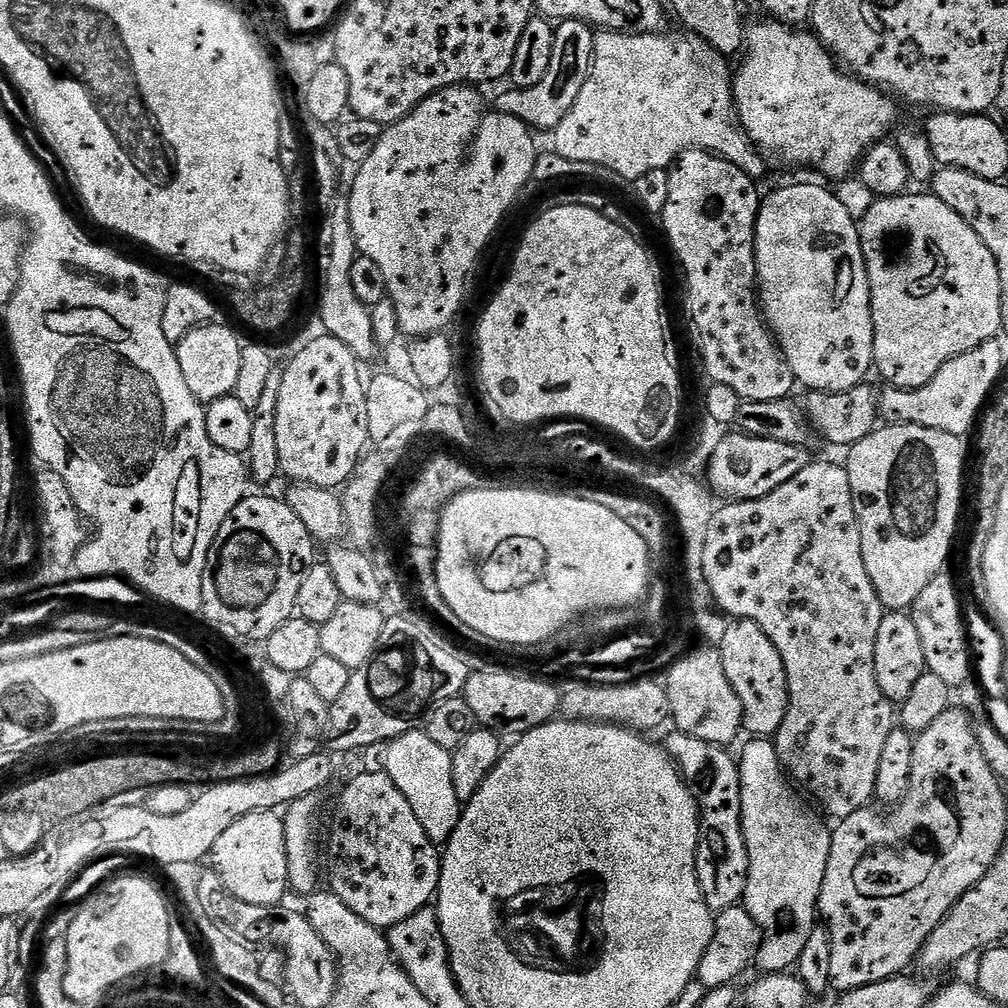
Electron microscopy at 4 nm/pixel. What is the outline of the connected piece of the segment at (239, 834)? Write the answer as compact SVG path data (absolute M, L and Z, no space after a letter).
M255 812L246 814L246 818L238 818L238 822L214 842L210 864L225 890L234 898L254 906L279 905L283 901L280 899L290 892L283 819L276 812Z

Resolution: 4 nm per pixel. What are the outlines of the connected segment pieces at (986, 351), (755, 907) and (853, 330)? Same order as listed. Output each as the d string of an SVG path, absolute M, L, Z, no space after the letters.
M999 339L988 340L966 354L958 354L953 360L946 361L942 370L938 370L938 374L921 388L885 387L885 392L881 391L878 396L881 417L888 422L917 424L967 437L967 432L977 427L978 417L985 407L984 399L993 395L996 379L1004 372L1004 348L1000 343Z
M752 738L747 742L749 744L738 752L742 782L742 838L746 838L748 855L748 877L742 907L760 928L760 952L756 955L756 964L761 968L759 971L784 974L798 962L802 949L806 947L806 938L810 938L818 926L822 878L826 878L826 862L830 862L833 829L824 825L825 817L790 783L784 767L780 765L775 743L768 738Z
M788 184L785 188L780 188L777 192L770 193L769 196L767 193L767 195L763 197L760 213L758 214L758 222L756 223L756 283L758 285L758 303L762 309L762 315L772 335L775 336L777 344L780 345L780 352L786 358L790 370L794 373L797 381L799 381L801 385L805 384L805 389L814 392L845 392L854 386L865 383L865 381L869 379L868 371L871 373L874 368L872 363L872 355L874 354L874 322L872 321L872 307L870 306L870 282L866 274L866 262L864 261L862 246L860 245L860 230L858 221L850 216L850 212L846 210L846 206L842 206L842 203L839 201L839 198L836 197L836 193L832 188L823 188L820 184Z

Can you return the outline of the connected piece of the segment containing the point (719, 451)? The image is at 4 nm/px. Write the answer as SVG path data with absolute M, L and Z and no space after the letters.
M731 432L714 451L706 467L711 486L709 489L717 497L724 496L723 499L732 502L765 497L814 462L814 456L810 451L812 450L805 445Z

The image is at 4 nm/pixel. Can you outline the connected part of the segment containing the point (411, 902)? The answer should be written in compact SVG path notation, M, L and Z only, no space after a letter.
M364 772L345 786L326 848L326 884L358 918L387 930L429 907L440 888L441 859L441 849L426 838L418 814L387 772Z

